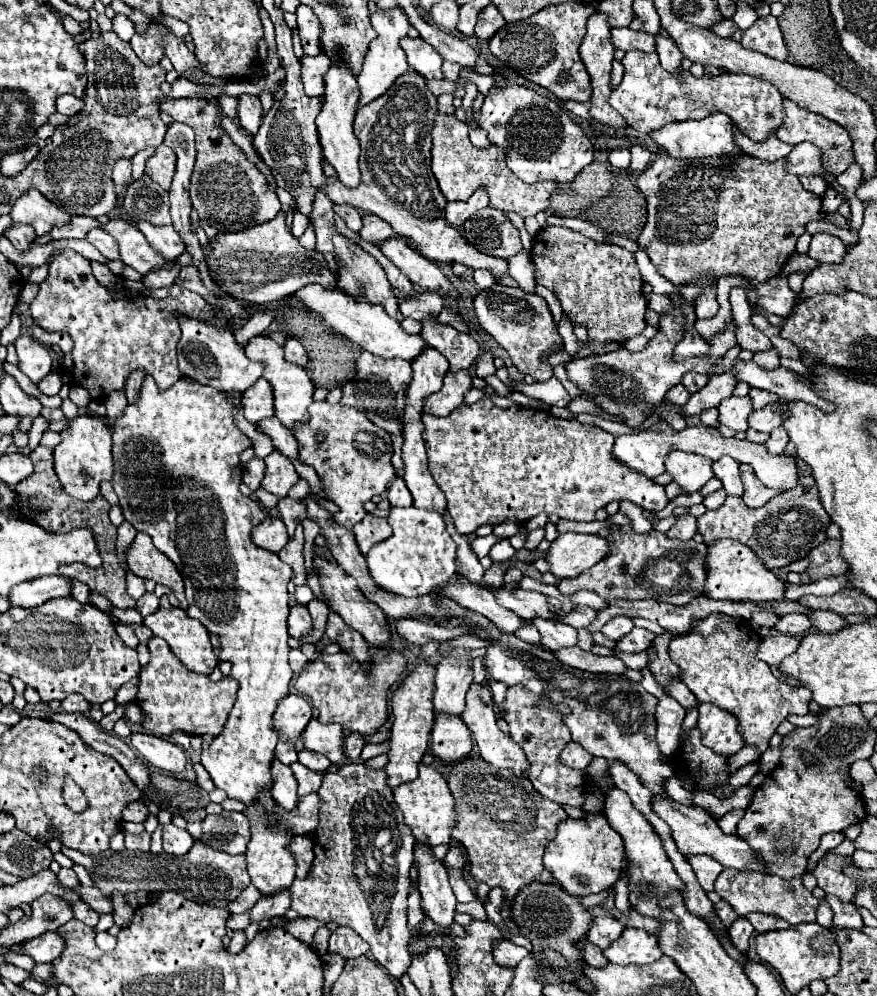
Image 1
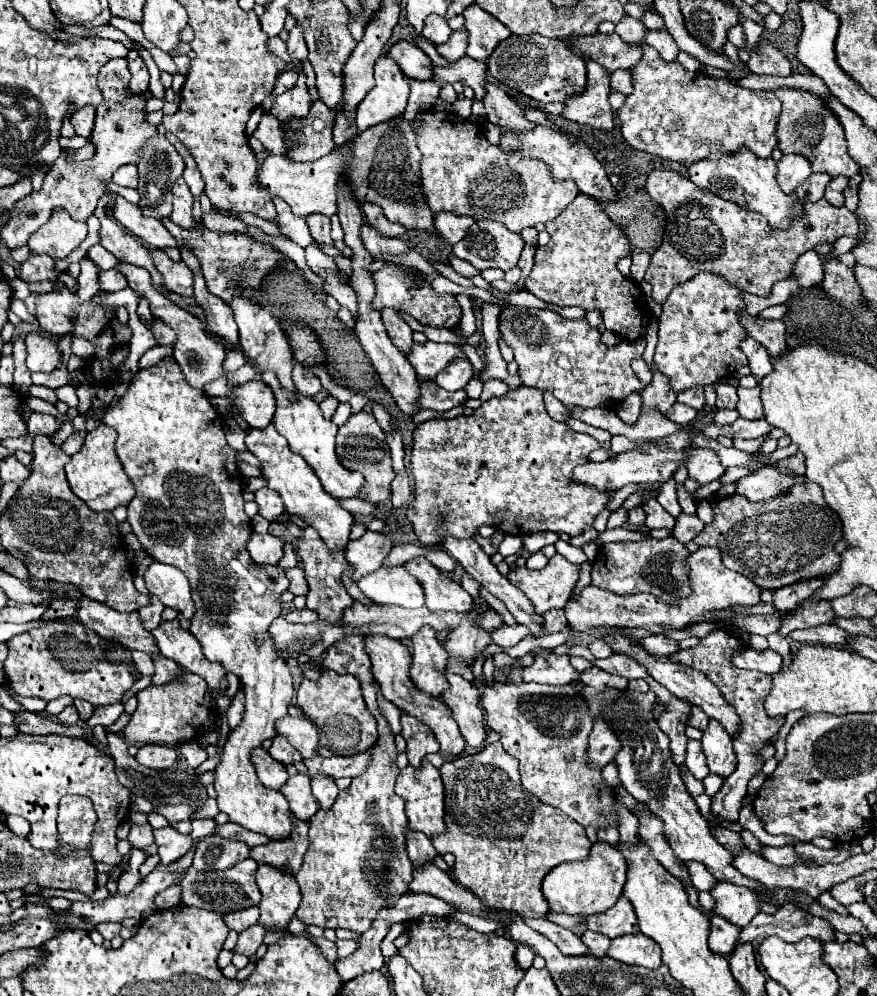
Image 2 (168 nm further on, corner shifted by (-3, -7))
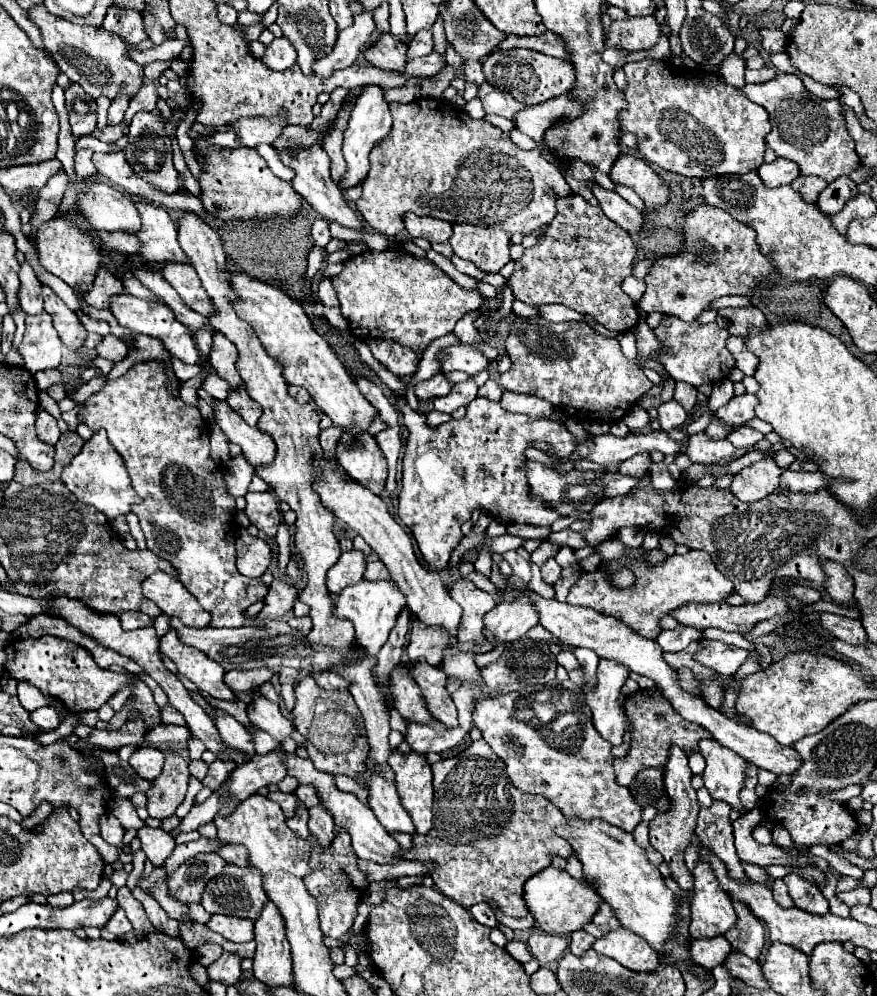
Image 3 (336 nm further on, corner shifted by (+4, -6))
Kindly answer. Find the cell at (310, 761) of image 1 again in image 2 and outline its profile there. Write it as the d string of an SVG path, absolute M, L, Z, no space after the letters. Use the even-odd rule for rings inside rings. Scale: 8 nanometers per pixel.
M317 775L311 779L311 787L313 787L313 795L317 799L317 805L319 809L329 809L333 805L333 801L337 799L337 785L331 777L325 777L325 775Z

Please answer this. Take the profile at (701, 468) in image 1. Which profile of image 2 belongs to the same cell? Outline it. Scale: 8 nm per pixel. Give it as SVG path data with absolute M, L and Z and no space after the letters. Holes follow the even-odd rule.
M693 447L689 451L689 459L687 459L685 467L689 469L689 477L699 481L701 485L711 483L725 473L725 467L721 465L717 453L713 449L705 449L705 447Z

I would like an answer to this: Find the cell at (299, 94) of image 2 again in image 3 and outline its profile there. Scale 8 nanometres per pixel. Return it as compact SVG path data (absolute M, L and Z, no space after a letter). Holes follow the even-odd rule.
M284 112L266 118L266 116L252 116L252 118L240 118L238 122L232 124L236 128L236 134L240 136L242 144L248 148L254 148L256 144L272 144L278 134L282 134L286 120Z

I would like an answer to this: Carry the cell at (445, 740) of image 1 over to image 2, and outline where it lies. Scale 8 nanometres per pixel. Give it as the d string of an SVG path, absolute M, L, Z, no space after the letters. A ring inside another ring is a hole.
M369 635L365 641L365 651L371 657L373 663L373 675L375 681L381 687L381 695L391 701L395 707L399 707L403 713L417 717L421 723L425 723L437 737L437 741L441 743L441 753L445 755L459 755L465 749L465 741L459 733L457 723L453 721L453 715L449 711L449 707L439 699L439 697L431 697L425 695L423 691L419 691L409 677L409 667L411 667L411 653L407 651L407 647L397 641L397 639L389 639L383 635Z

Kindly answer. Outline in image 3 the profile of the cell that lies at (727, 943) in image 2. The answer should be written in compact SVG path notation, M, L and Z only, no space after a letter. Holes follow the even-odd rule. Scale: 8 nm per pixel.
M726 936L692 940L692 948L690 948L694 962L708 970L722 964L726 960L726 956L730 954L730 950L732 950L732 946L730 946L730 942L726 942Z

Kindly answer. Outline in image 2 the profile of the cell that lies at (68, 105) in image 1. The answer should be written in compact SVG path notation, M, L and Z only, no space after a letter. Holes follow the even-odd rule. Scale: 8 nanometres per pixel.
M81 107L81 111L75 111L71 117L75 133L85 139L89 139L93 131L93 121L95 121L95 107Z

